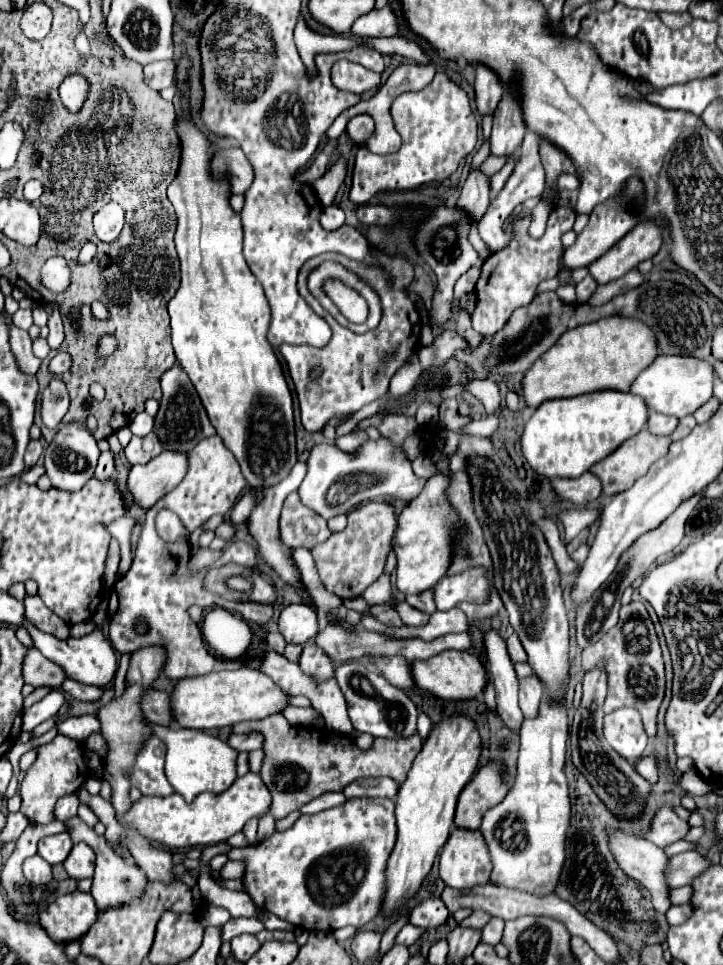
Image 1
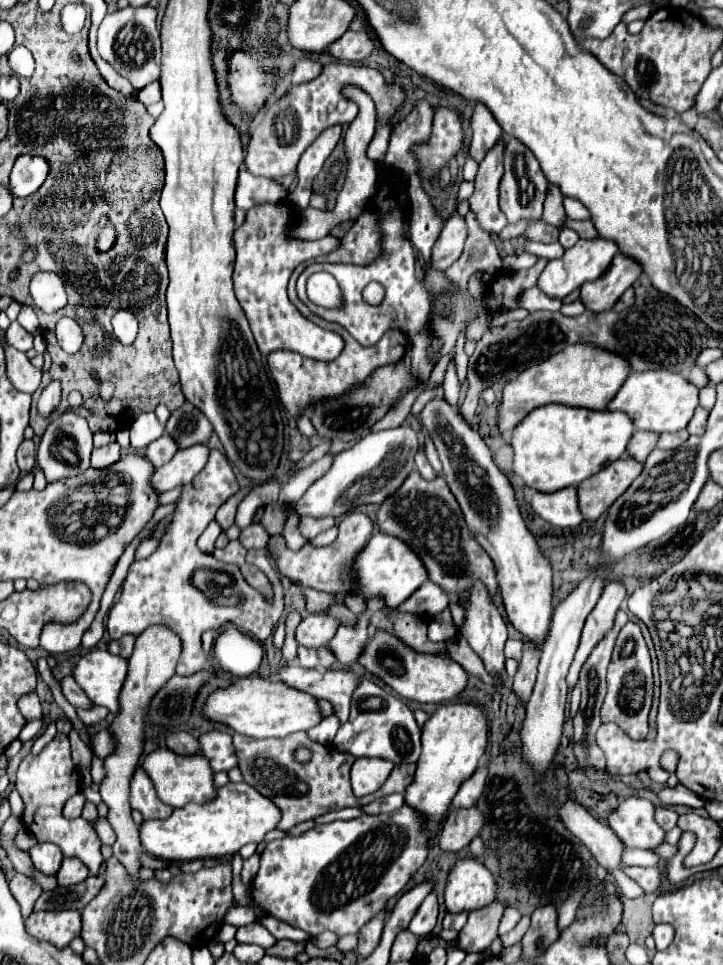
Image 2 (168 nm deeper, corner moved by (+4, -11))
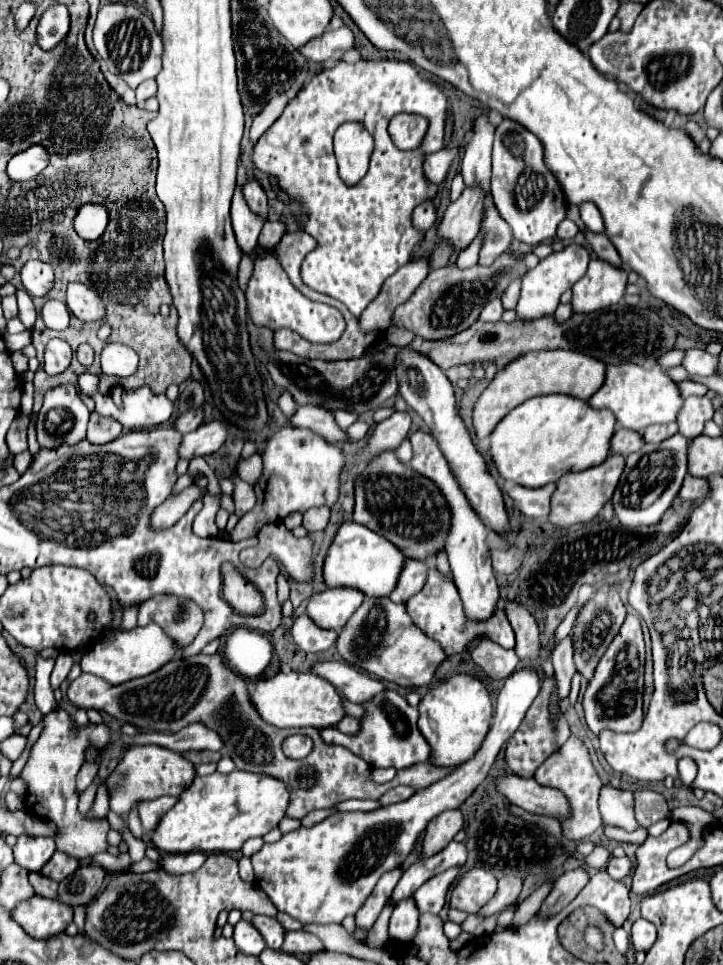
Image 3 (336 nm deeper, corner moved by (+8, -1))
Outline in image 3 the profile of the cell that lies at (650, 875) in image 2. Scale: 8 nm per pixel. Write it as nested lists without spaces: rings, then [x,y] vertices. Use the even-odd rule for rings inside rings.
[[[611,857],[609,863],[607,863],[607,867],[605,867],[605,871],[607,871],[613,879],[623,879],[623,877],[631,875],[631,871],[633,871],[633,861],[631,861],[629,857],[621,857],[621,859]]]

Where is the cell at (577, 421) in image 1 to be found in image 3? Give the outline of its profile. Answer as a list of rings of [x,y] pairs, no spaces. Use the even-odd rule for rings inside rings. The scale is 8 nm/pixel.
[[[541,395],[527,399],[507,413],[491,433],[491,457],[503,479],[527,487],[543,487],[563,475],[603,463],[611,453],[615,415],[591,409],[585,399],[571,395]]]

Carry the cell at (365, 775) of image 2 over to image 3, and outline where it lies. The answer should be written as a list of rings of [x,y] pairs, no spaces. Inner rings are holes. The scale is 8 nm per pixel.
[[[373,767],[371,769],[371,779],[375,783],[385,783],[385,781],[391,781],[395,775],[395,769],[393,767],[387,767],[387,769],[381,769],[381,767]]]

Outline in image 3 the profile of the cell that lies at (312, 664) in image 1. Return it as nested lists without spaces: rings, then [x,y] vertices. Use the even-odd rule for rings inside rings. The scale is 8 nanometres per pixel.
[[[299,615],[293,621],[291,635],[293,635],[295,645],[301,651],[305,651],[305,653],[321,653],[321,651],[327,651],[329,647],[335,645],[335,641],[339,637],[335,631],[319,629],[315,623],[311,623],[311,619],[307,615]]]

